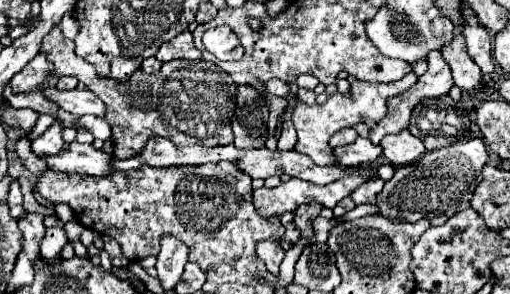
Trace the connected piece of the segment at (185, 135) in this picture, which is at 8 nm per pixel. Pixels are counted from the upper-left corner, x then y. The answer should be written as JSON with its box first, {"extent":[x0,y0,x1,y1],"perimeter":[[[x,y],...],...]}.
{"extent":[40,27,236,159],"perimeter":[[[54,27],[42,39],[40,53],[44,53],[46,59],[54,63],[54,77],[72,75],[86,83],[86,87],[104,101],[106,121],[112,127],[114,155],[118,159],[130,159],[138,155],[150,137],[170,139],[178,147],[218,147],[230,145],[234,141],[230,121],[236,107],[236,85],[230,75],[226,75],[226,71],[206,59],[174,59],[164,63],[156,73],[144,73],[138,69],[126,83],[118,83],[114,79],[98,77],[94,67],[90,67],[88,61],[74,53],[74,41],[66,39],[58,27]]]}

